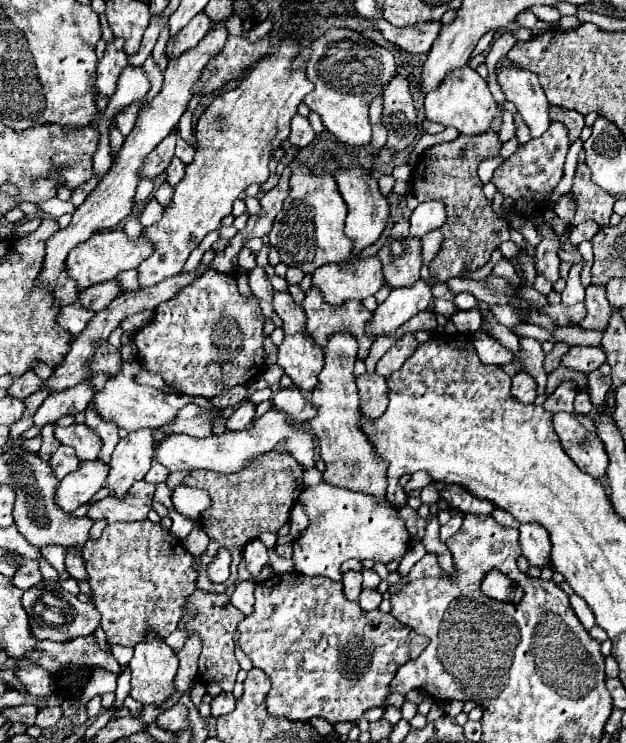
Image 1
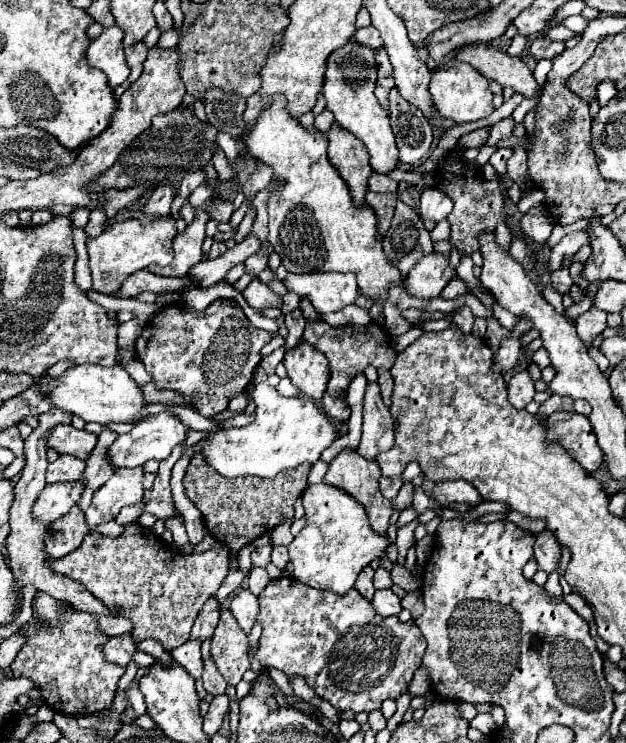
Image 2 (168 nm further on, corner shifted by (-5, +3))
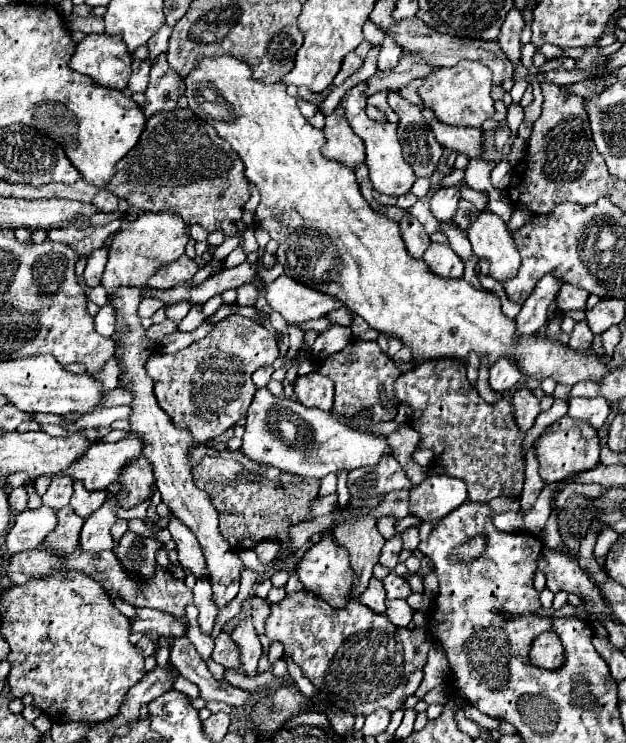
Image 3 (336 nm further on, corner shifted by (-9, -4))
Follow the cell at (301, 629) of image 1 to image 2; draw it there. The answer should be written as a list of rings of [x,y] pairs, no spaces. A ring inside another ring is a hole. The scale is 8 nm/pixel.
[[[278,577],[266,585],[266,589],[260,593],[260,613],[256,621],[262,625],[262,637],[254,659],[258,659],[262,667],[284,671],[288,677],[302,677],[320,699],[332,703],[340,711],[352,709],[354,713],[370,713],[380,709],[384,699],[398,699],[402,693],[406,693],[426,649],[426,639],[412,621],[402,623],[394,615],[378,615],[372,609],[372,603],[362,599],[356,589],[338,595],[328,589],[304,585],[294,577]]]

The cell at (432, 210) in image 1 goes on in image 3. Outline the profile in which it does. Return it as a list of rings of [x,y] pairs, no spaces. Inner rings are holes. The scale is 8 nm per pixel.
[[[460,184],[440,188],[430,200],[432,214],[438,220],[450,220],[450,218],[454,218],[456,210],[458,210],[458,202],[460,202]]]

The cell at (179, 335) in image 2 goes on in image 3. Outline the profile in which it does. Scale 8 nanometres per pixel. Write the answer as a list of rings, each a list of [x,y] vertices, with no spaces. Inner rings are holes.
[[[230,314],[206,338],[192,342],[176,354],[154,352],[146,362],[146,374],[154,380],[158,406],[170,416],[174,426],[190,430],[194,442],[206,444],[246,416],[256,392],[252,374],[258,368],[272,366],[278,356],[272,332],[252,318]]]

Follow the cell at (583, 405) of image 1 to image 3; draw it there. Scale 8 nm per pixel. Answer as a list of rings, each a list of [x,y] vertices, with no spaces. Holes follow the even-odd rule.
[[[596,396],[596,398],[572,398],[570,400],[570,408],[568,414],[572,418],[580,418],[586,420],[588,424],[592,424],[596,430],[600,430],[610,414],[610,406],[604,398]]]

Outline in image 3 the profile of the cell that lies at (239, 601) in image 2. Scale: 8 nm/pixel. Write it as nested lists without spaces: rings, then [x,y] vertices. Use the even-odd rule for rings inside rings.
[[[246,616],[240,622],[240,626],[232,632],[232,640],[236,642],[236,646],[240,650],[240,664],[242,664],[244,676],[256,676],[262,646],[260,646],[260,640],[258,640],[258,634],[256,634],[256,630],[252,626],[250,616]]]

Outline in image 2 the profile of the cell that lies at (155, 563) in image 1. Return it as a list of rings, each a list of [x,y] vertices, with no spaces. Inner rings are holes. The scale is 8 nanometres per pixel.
[[[138,521],[126,523],[124,525],[124,533],[118,537],[108,537],[108,535],[100,535],[100,533],[88,533],[82,541],[82,545],[62,557],[62,559],[54,559],[50,563],[54,567],[54,571],[68,575],[76,581],[80,581],[96,599],[100,599],[110,613],[114,613],[114,617],[124,617],[132,621],[132,639],[136,643],[144,641],[144,639],[156,639],[162,643],[162,647],[166,651],[172,651],[176,647],[180,647],[182,643],[186,643],[190,629],[202,609],[202,605],[206,603],[206,599],[210,599],[218,587],[222,585],[222,581],[228,575],[228,549],[222,543],[216,543],[210,551],[206,553],[184,553],[180,549],[174,549],[170,543],[166,543],[162,537],[158,537],[152,529],[140,525]]]

